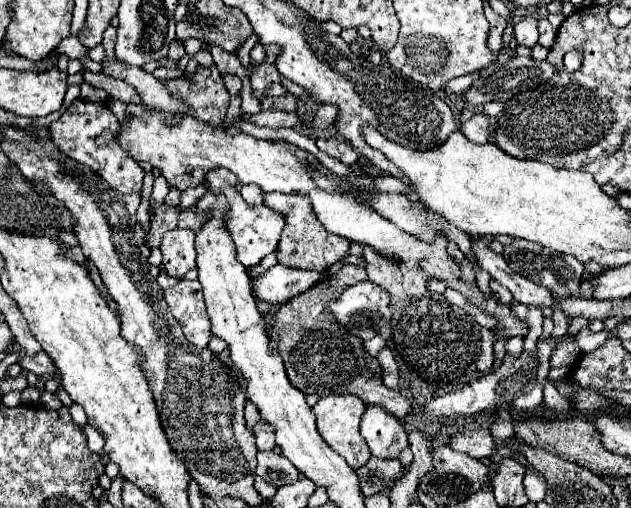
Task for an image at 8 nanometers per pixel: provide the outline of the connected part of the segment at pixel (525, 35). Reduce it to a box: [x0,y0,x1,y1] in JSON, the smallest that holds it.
[514,16,538,48]

